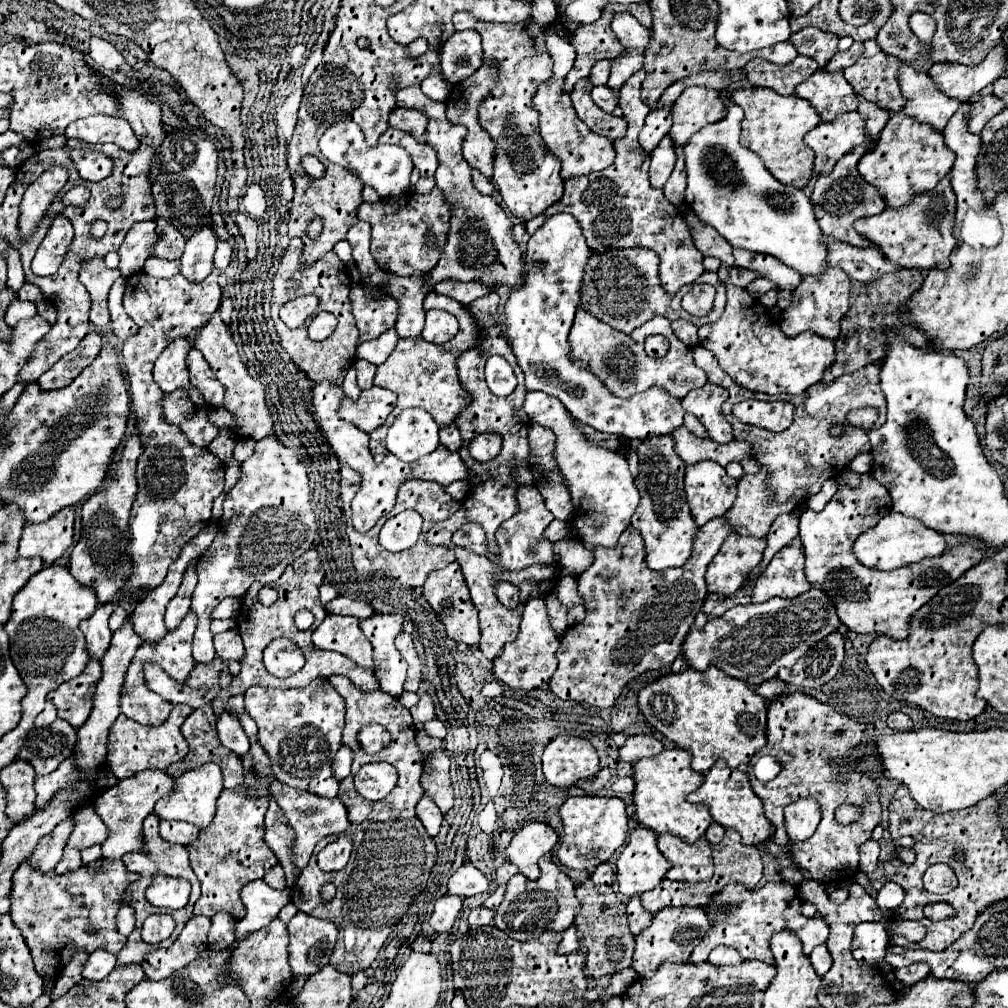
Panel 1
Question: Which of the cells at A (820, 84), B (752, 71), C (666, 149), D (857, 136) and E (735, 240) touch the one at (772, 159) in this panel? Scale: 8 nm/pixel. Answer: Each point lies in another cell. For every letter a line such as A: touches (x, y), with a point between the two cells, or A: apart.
A: touches (810, 105)
B: touches (770, 89)
C: apart
D: touches (810, 146)
E: touches (754, 151)

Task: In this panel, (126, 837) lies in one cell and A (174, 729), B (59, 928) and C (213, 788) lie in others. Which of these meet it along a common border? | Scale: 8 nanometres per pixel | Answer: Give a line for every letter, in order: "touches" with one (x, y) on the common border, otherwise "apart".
A: touches (142, 771)
B: touches (111, 860)
C: touches (165, 797)

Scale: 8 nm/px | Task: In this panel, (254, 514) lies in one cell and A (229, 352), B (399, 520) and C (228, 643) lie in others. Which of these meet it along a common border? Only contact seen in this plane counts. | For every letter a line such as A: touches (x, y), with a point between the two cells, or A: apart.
A: touches (262, 437)
B: apart
C: touches (214, 646)

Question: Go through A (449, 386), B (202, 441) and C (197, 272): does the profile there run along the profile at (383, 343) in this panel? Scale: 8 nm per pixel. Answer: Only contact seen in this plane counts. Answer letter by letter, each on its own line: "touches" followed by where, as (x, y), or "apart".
A: touches (389, 355)
B: apart
C: apart

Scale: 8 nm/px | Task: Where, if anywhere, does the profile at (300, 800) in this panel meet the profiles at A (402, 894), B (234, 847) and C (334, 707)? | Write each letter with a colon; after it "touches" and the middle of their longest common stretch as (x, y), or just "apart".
A: touches (347, 813)
B: touches (268, 787)
C: touches (305, 790)

